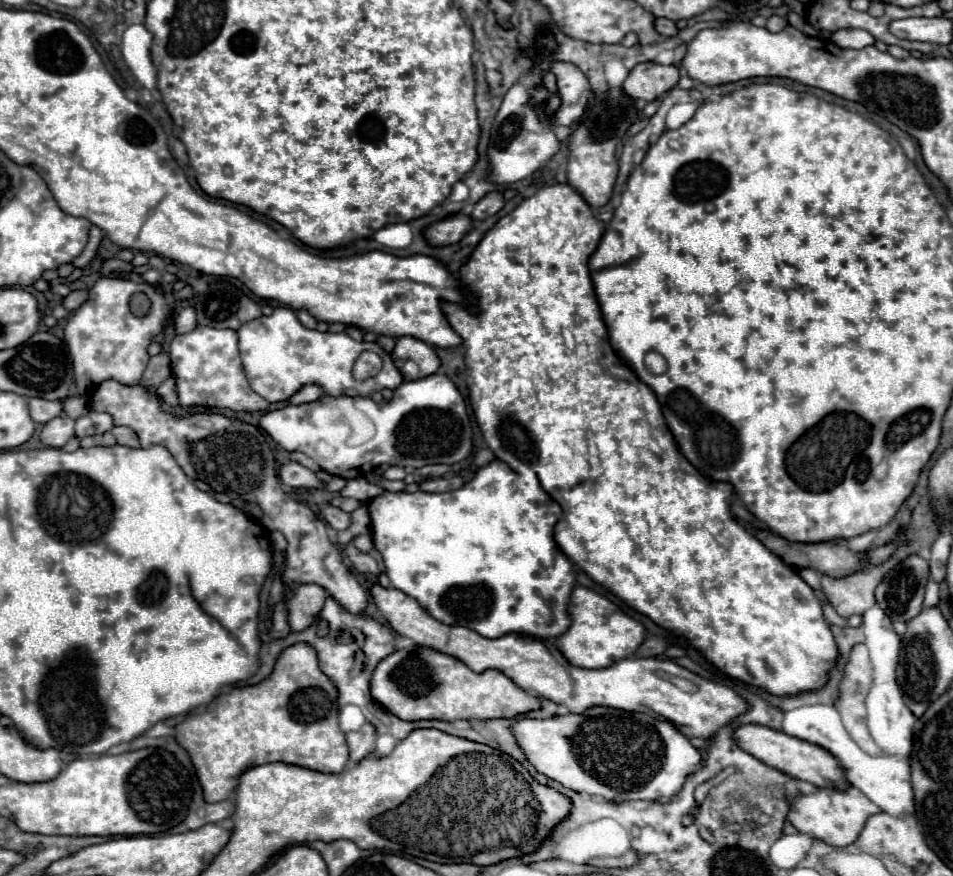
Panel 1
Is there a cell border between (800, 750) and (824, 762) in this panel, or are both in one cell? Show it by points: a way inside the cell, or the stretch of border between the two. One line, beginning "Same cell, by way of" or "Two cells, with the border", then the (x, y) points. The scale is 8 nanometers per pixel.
Same cell, by way of (814, 749)

